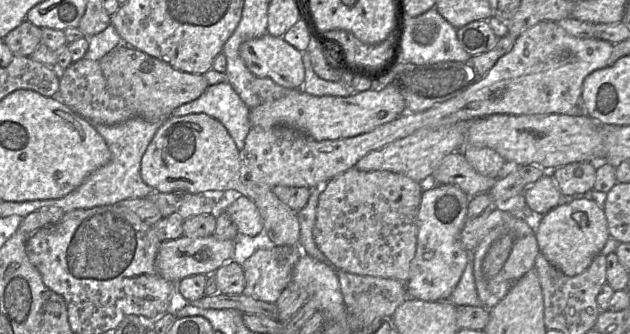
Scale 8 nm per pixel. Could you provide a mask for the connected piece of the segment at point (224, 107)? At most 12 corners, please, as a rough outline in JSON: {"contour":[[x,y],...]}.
{"contour":[[227,81],[210,85],[172,116],[218,120],[242,152],[250,108]]}

